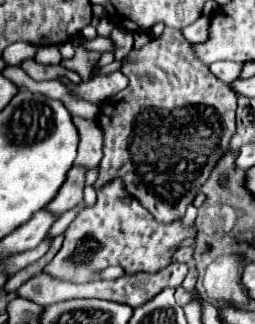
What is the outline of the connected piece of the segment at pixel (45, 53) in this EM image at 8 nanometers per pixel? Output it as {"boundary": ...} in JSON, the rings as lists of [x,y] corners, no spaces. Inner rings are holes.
{"boundary":[[[45,45],[45,47],[38,47],[35,61],[43,65],[56,65],[62,61],[59,48],[55,45]]]}

